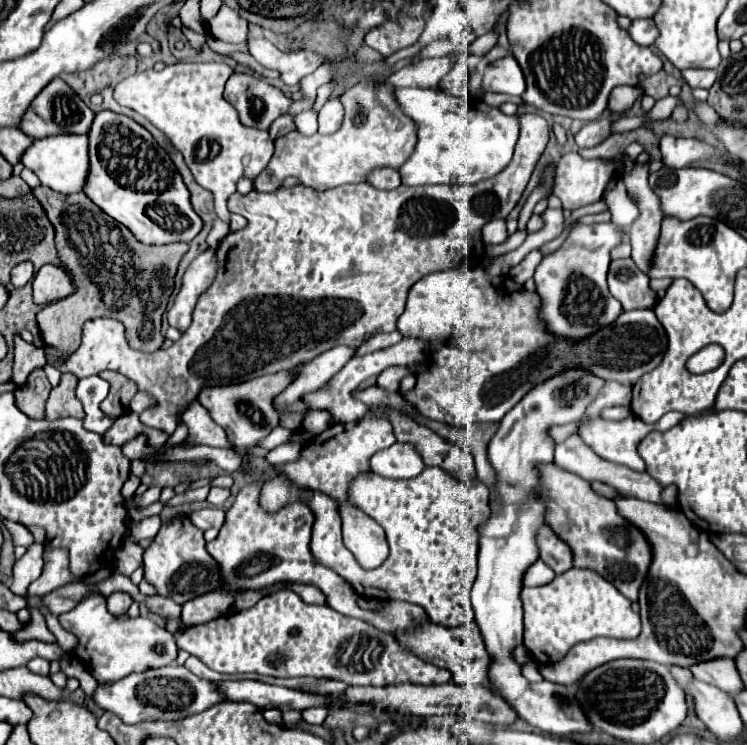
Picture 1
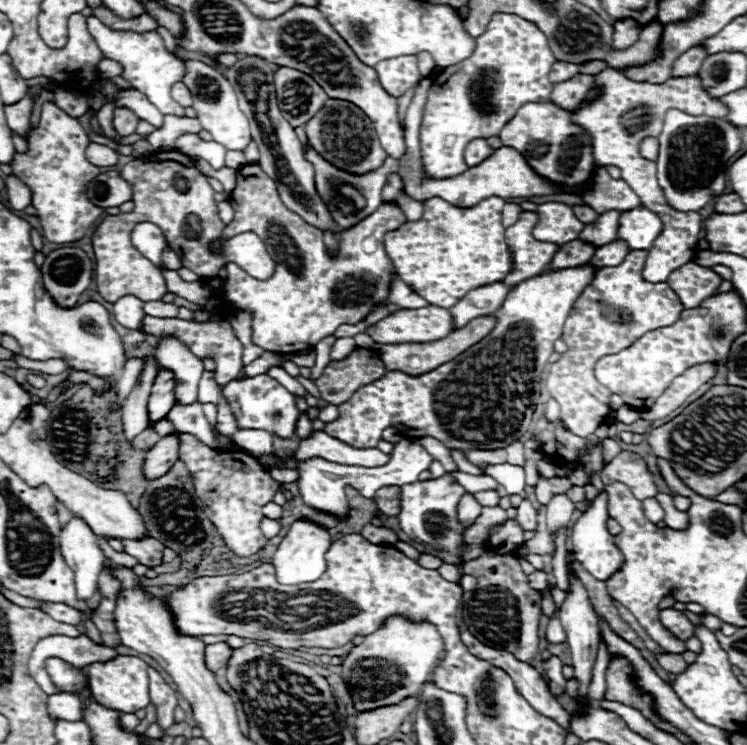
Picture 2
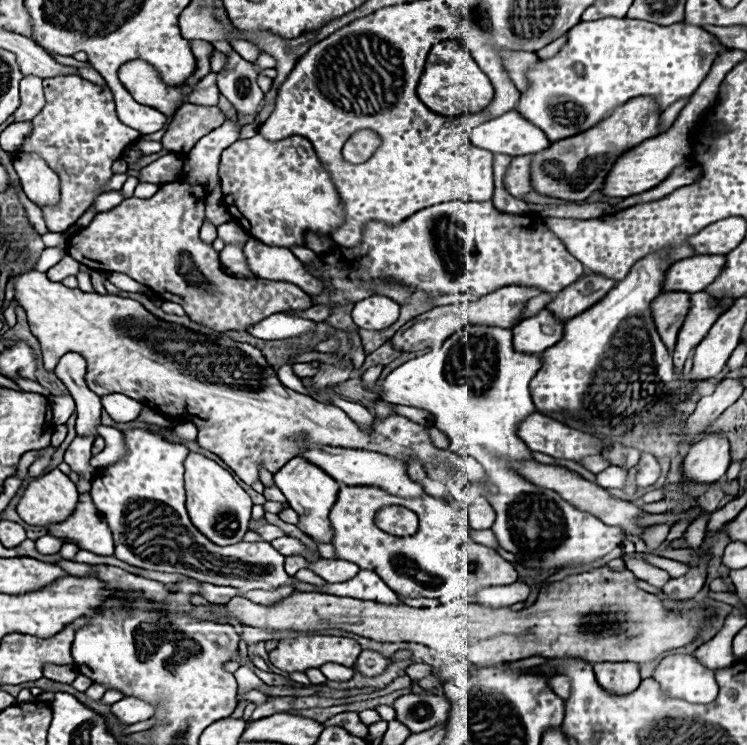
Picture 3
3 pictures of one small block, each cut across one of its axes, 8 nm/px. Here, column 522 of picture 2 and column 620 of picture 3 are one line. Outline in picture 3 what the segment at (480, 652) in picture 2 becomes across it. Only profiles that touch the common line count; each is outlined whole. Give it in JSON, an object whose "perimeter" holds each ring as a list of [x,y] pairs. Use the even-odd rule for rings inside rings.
{"perimeter":[[[634,662],[622,664],[594,664],[598,684],[612,696],[632,694],[640,684],[640,674]]]}

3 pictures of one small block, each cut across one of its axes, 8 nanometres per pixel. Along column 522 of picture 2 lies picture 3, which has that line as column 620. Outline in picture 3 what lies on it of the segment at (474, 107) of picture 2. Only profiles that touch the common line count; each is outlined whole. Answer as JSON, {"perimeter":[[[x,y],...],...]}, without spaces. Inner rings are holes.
{"perimeter":[[[602,18],[602,20],[598,20],[598,22],[580,22],[580,24],[576,24],[576,26],[568,32],[566,44],[562,46],[562,50],[560,50],[554,58],[548,58],[548,60],[540,58],[538,64],[534,64],[534,66],[528,68],[528,80],[530,80],[530,84],[528,84],[528,88],[520,94],[520,100],[518,100],[518,104],[516,104],[516,110],[518,110],[526,120],[530,120],[530,122],[536,124],[538,128],[542,128],[550,142],[558,142],[558,140],[576,136],[576,134],[592,128],[594,124],[598,124],[600,120],[604,120],[616,106],[628,102],[630,98],[654,96],[654,98],[658,100],[660,108],[664,110],[664,108],[668,108],[670,104],[674,104],[676,100],[686,98],[686,96],[692,96],[692,94],[696,92],[696,88],[702,84],[702,80],[708,76],[714,60],[716,60],[722,52],[728,52],[728,50],[730,50],[730,48],[726,48],[714,34],[710,34],[710,32],[706,32],[706,30],[702,30],[702,28],[688,26],[688,24],[684,24],[684,22],[678,22],[678,24],[672,24],[672,26],[658,26],[658,24],[652,24],[652,22],[630,20],[630,18]]]}

